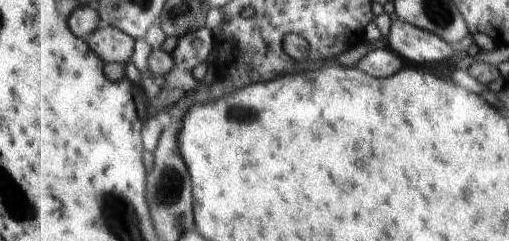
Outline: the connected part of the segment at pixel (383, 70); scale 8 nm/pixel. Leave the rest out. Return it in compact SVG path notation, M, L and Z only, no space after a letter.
M392 47L373 49L356 65L364 73L377 78L387 78L400 73L405 68L405 59Z

